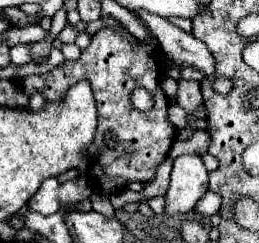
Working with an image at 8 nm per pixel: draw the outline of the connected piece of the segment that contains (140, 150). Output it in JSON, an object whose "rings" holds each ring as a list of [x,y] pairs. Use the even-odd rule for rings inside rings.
{"rings":[[[103,28],[93,36],[91,46],[81,52],[81,58],[77,62],[67,60],[49,74],[23,78],[21,84],[27,96],[31,96],[31,92],[41,92],[47,102],[59,102],[65,98],[67,90],[75,86],[79,80],[89,80],[99,114],[97,134],[93,142],[103,152],[91,162],[87,176],[91,190],[105,196],[123,192],[125,186],[131,182],[151,182],[155,178],[157,166],[167,158],[167,152],[175,140],[175,128],[167,122],[167,96],[159,96],[159,78],[163,78],[163,74],[159,72],[165,70],[163,60],[159,60],[159,56],[153,56],[153,52],[157,52],[159,46],[155,42],[139,40],[135,40],[137,46],[133,46],[133,40],[135,38],[131,34],[125,34],[123,30]],[[135,88],[145,88],[153,94],[155,104],[149,112],[139,112],[129,102],[129,96]],[[107,130],[115,132],[117,136],[113,152],[103,142],[103,132]],[[125,152],[129,152],[129,158],[125,158]]]}

